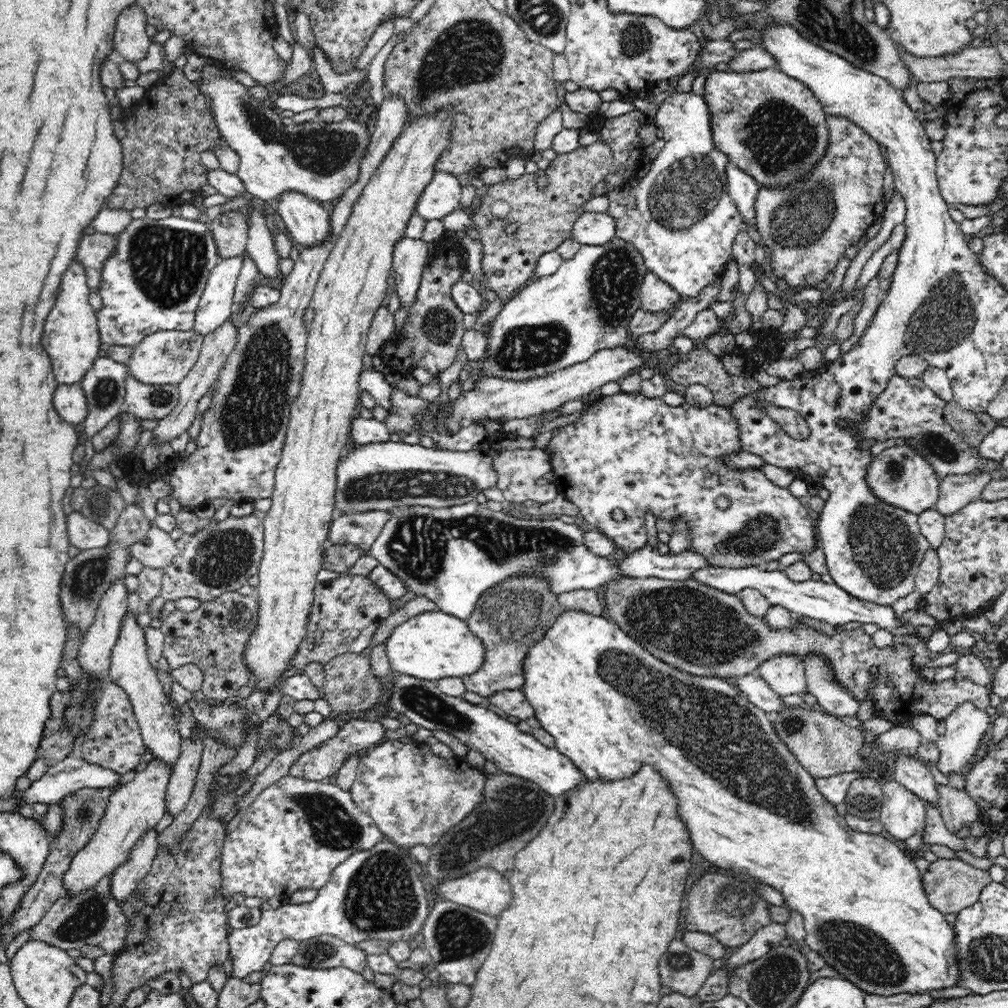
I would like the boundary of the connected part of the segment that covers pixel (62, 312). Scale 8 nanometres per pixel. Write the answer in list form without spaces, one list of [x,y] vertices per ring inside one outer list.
[[[73,262],[64,271],[57,290],[56,302],[44,323],[42,346],[50,357],[53,374],[59,384],[72,385],[80,383],[86,371],[98,358],[101,338],[96,311],[88,303],[90,288],[79,262]]]

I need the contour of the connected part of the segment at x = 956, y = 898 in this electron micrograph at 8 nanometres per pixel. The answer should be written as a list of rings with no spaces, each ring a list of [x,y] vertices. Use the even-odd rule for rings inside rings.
[[[938,859],[932,862],[922,876],[922,886],[930,904],[942,914],[958,914],[967,906],[978,902],[981,890],[992,882],[988,871],[973,868],[960,859]]]

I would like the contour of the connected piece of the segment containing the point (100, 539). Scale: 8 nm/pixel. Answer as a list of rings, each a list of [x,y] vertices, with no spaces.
[[[74,510],[66,520],[67,533],[72,546],[80,550],[102,548],[109,542],[109,530],[96,521],[84,518]]]

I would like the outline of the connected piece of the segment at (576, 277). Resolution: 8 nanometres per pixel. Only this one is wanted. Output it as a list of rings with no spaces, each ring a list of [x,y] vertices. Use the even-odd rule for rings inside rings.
[[[617,237],[612,238],[610,242],[603,246],[587,246],[582,245],[570,260],[563,260],[562,266],[550,274],[550,276],[542,276],[536,282],[528,284],[514,297],[504,304],[497,317],[491,322],[490,332],[488,332],[487,348],[481,359],[473,364],[473,372],[477,376],[496,377],[510,381],[526,381],[532,378],[544,377],[551,373],[556,373],[558,370],[568,368],[568,366],[588,360],[593,354],[599,350],[613,349],[617,346],[626,346],[631,343],[631,337],[628,334],[628,324],[632,320],[632,314],[641,308],[640,290],[641,284],[648,272],[641,252],[636,250],[634,245]]]

